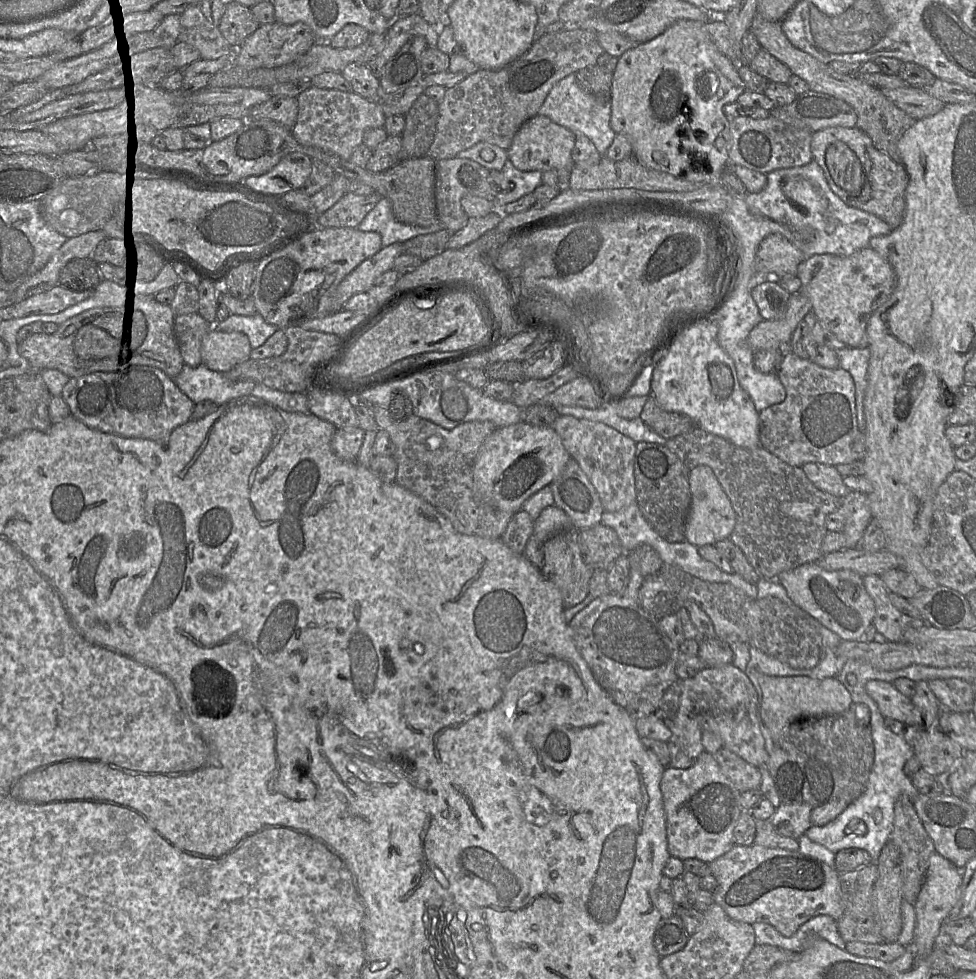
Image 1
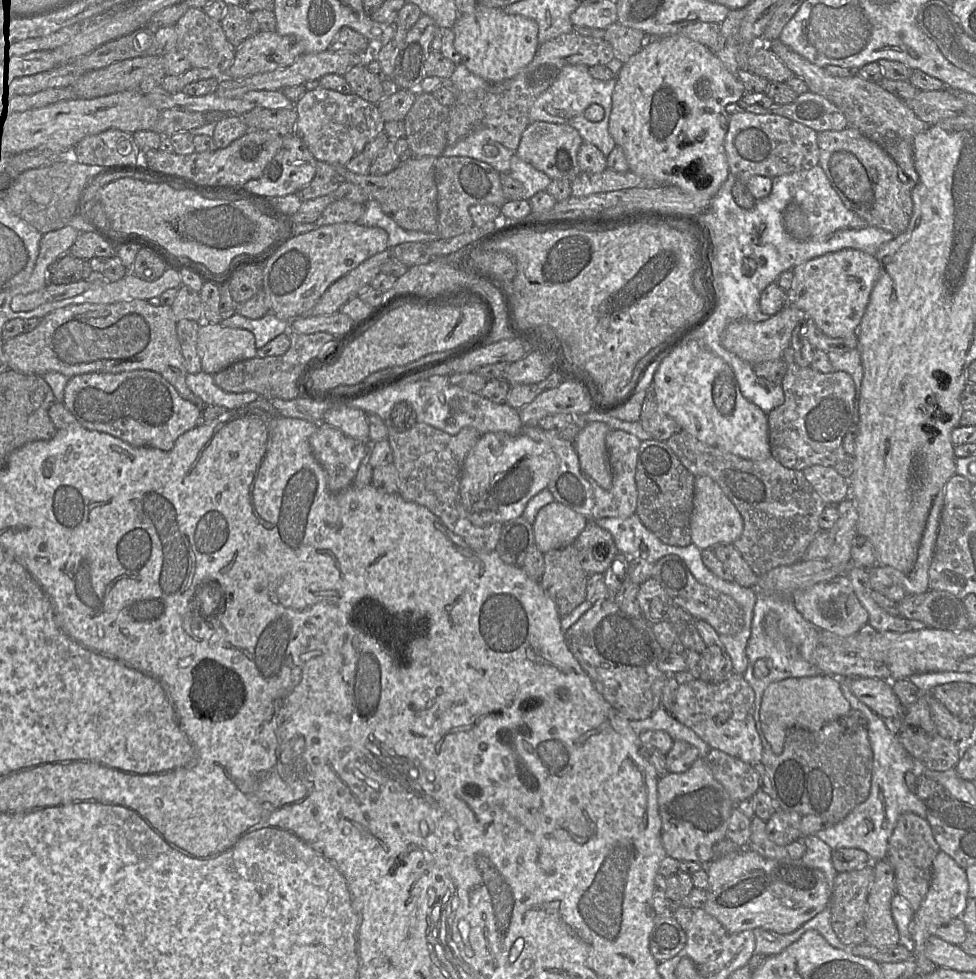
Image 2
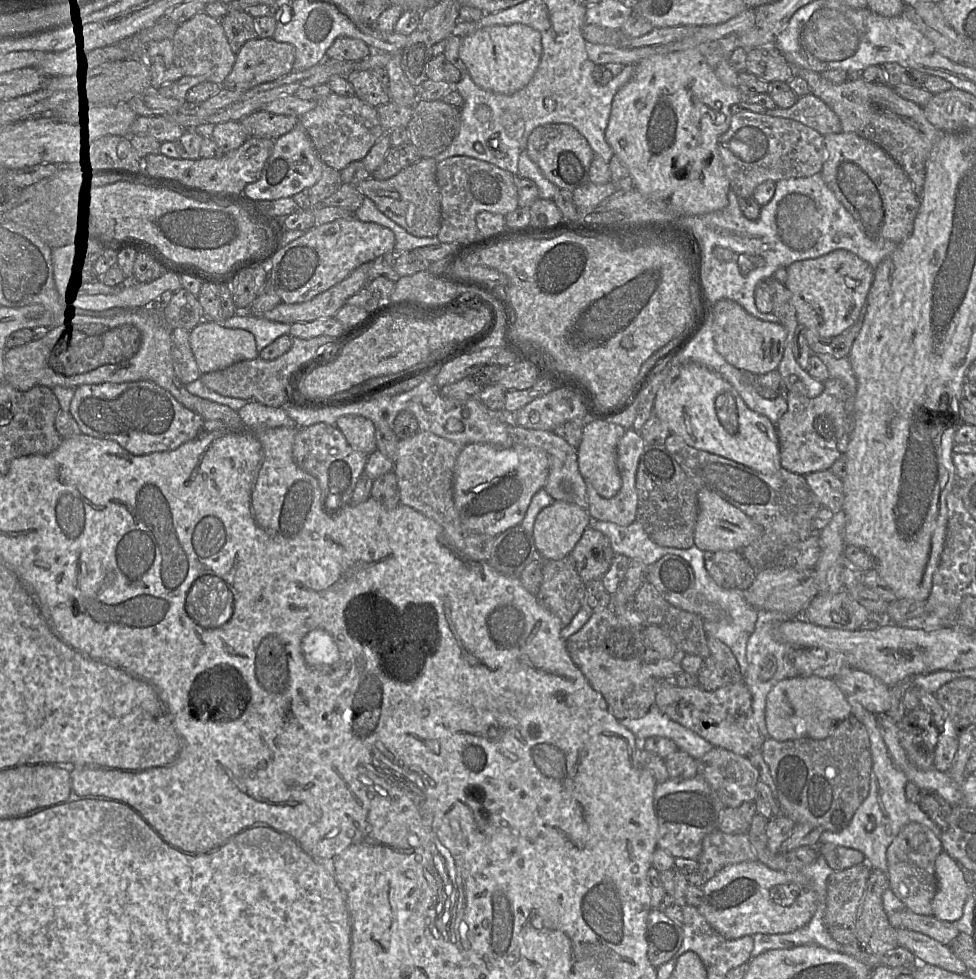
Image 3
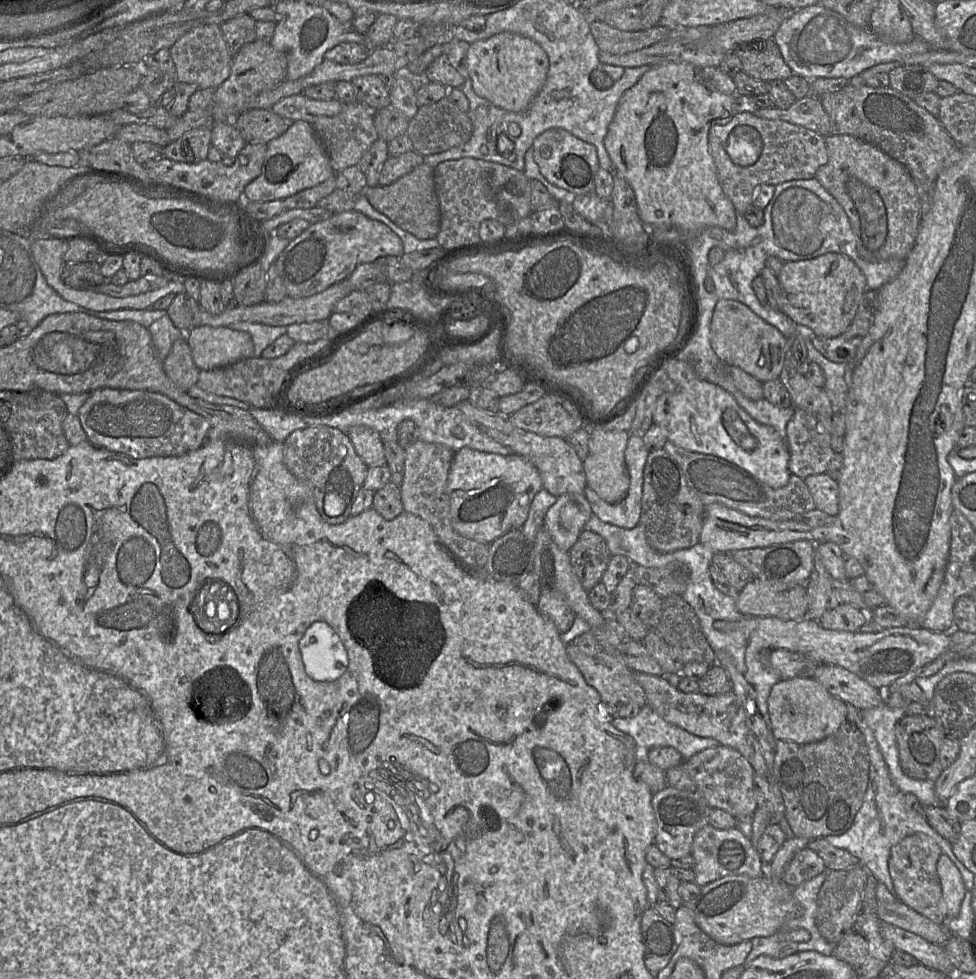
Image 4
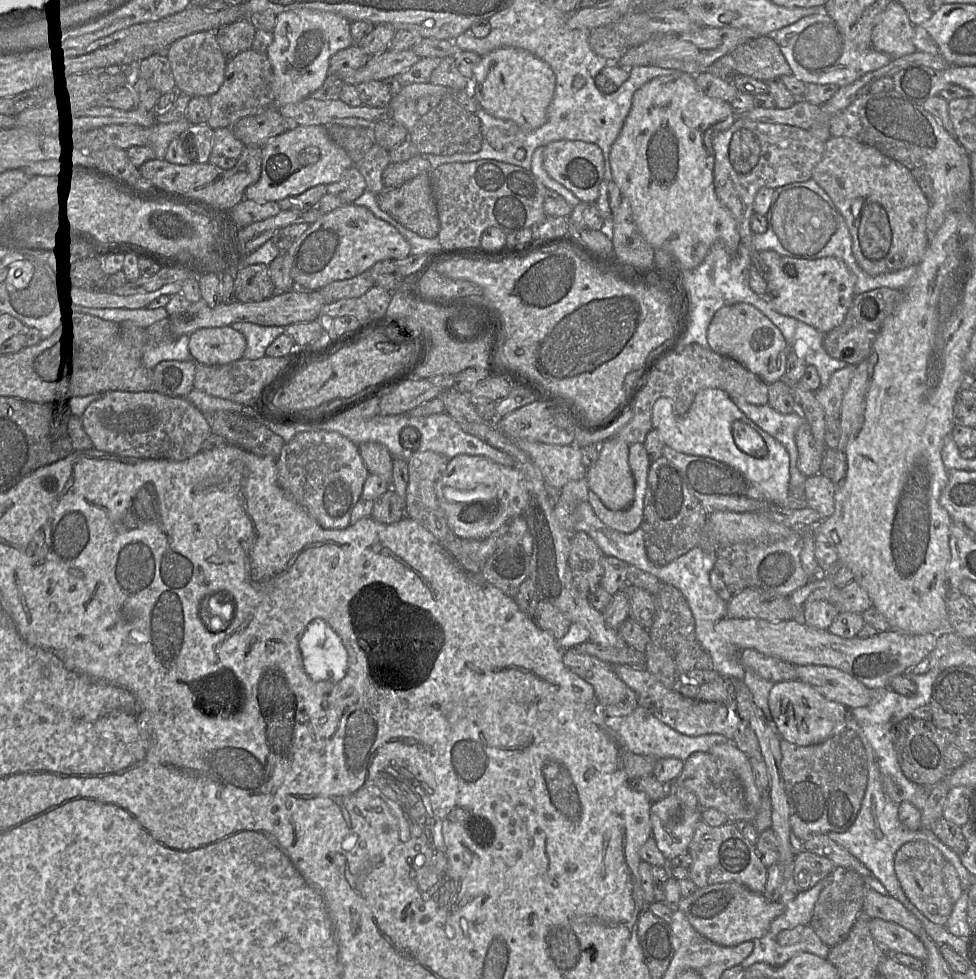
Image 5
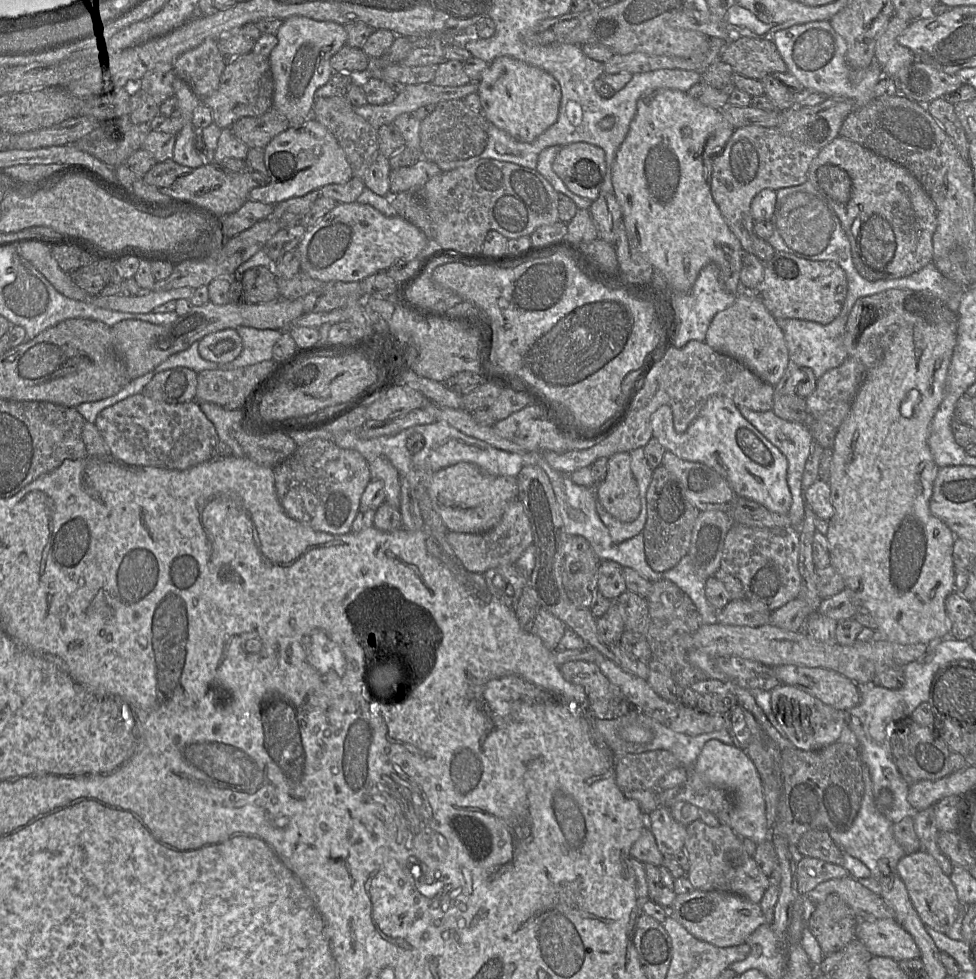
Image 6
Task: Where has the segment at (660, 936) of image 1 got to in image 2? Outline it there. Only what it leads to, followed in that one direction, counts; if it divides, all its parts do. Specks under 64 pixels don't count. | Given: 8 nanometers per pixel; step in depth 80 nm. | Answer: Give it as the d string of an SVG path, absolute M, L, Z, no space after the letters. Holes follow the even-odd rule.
M672 912L656 915L650 934L650 950L658 963L677 955L686 945L687 935Z

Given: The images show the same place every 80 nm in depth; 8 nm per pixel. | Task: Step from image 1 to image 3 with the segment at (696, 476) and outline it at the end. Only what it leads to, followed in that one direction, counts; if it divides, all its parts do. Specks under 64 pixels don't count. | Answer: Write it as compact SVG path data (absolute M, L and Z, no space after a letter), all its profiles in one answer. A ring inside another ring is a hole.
M708 489L698 490L698 516L694 532L694 545L705 553L717 551L741 551L763 533L760 525L716 493Z

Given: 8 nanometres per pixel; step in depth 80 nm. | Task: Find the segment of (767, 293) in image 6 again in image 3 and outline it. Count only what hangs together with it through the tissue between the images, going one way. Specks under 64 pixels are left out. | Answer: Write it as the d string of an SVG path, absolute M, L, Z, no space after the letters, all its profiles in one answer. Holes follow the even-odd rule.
M835 250L815 259L797 261L786 270L785 286L791 292L798 323L825 338L842 334L856 322L875 272L867 262L847 250Z

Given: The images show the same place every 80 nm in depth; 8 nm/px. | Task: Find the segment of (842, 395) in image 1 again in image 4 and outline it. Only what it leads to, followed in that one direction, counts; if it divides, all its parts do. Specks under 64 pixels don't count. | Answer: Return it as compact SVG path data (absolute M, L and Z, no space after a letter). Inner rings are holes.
M795 408L786 426L786 444L789 450L788 469L791 474L805 479L811 475L826 473L835 452L831 447L832 417L817 418L801 408Z

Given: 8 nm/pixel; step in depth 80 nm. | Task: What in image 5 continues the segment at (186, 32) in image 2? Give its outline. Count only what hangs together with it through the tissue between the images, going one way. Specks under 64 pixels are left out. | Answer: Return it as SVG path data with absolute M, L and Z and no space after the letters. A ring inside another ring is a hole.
M202 31L179 39L165 51L170 62L176 89L190 97L211 96L224 81L228 59L217 42L216 31Z

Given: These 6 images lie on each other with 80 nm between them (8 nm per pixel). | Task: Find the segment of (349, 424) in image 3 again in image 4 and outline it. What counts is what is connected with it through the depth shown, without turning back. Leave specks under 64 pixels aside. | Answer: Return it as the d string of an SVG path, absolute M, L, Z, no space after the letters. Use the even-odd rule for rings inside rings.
M355 425L349 428L347 435L368 467L387 464L383 441L376 430L365 425Z

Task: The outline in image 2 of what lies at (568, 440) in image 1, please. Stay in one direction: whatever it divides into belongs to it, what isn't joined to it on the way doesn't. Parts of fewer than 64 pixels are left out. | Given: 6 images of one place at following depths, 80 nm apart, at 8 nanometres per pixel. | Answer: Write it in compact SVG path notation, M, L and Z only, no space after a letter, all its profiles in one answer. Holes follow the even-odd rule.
M611 429L606 435L605 444L612 472L611 488L608 490L601 488L592 477L582 471L583 477L589 482L594 493L593 521L606 517L628 518L635 514L637 509L635 473L641 440L622 430Z

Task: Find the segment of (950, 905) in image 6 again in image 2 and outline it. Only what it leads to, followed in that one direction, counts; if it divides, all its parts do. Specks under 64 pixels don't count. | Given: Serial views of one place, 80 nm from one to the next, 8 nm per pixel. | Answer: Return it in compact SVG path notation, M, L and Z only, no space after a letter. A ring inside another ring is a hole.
M904 813L898 818L890 837L887 859L895 872L896 893L903 896L913 911L917 911L925 898L933 877L933 861L940 848L926 819L914 813Z

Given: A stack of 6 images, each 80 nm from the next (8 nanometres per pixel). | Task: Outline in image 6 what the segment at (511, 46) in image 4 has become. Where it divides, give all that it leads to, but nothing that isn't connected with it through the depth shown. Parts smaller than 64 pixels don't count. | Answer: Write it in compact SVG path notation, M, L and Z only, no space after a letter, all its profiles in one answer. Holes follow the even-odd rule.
M509 56L488 63L478 82L477 94L486 120L519 142L533 142L558 118L561 101L558 81L546 71Z

